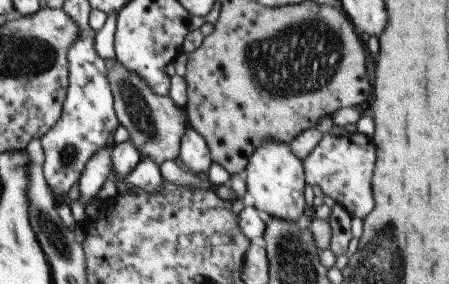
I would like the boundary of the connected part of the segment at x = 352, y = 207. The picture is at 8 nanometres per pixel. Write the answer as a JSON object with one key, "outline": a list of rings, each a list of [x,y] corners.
{"outline":[[[324,133],[314,150],[301,160],[305,183],[318,186],[323,196],[332,198],[335,203],[343,206],[354,218],[363,220],[372,210],[374,200],[370,194],[370,174],[374,168],[374,146],[360,133],[342,133],[333,135]]]}

